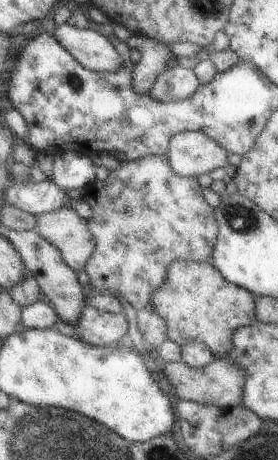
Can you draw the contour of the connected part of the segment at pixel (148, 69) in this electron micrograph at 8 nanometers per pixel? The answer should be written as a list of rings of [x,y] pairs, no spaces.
[[[139,35],[132,36],[127,42],[130,49],[138,48],[142,53],[140,61],[134,66],[132,87],[138,95],[149,93],[158,76],[167,69],[166,61],[172,53],[166,43]]]

